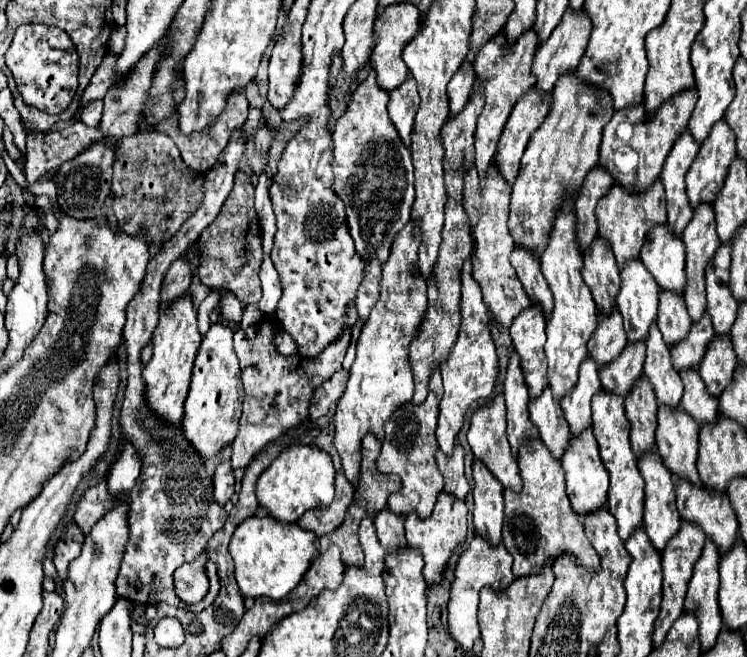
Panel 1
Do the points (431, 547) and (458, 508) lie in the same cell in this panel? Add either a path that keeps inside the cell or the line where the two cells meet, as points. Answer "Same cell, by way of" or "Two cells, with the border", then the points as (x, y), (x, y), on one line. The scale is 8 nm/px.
Same cell, by way of (444, 527)

